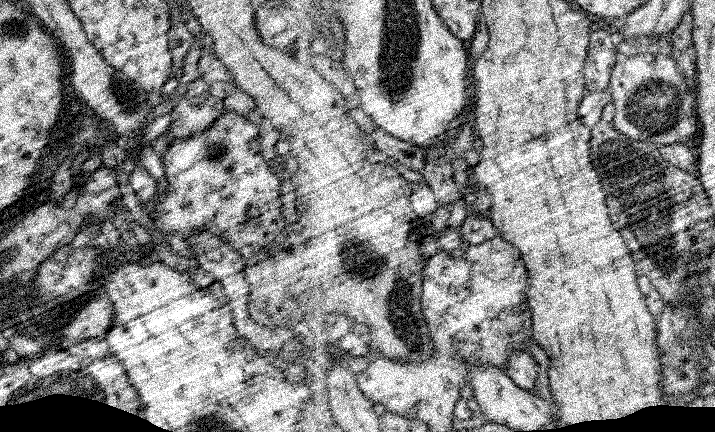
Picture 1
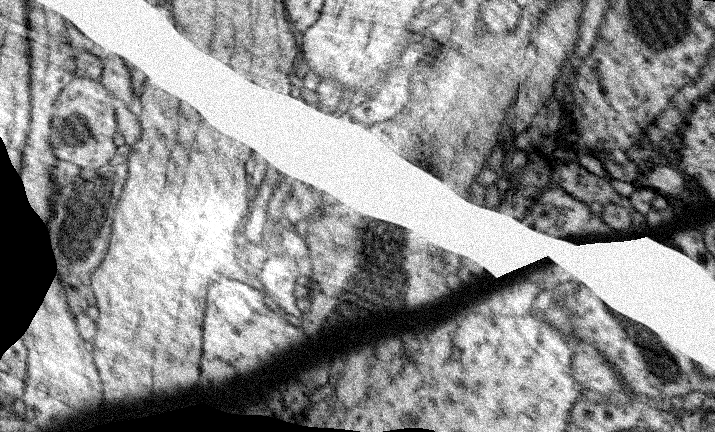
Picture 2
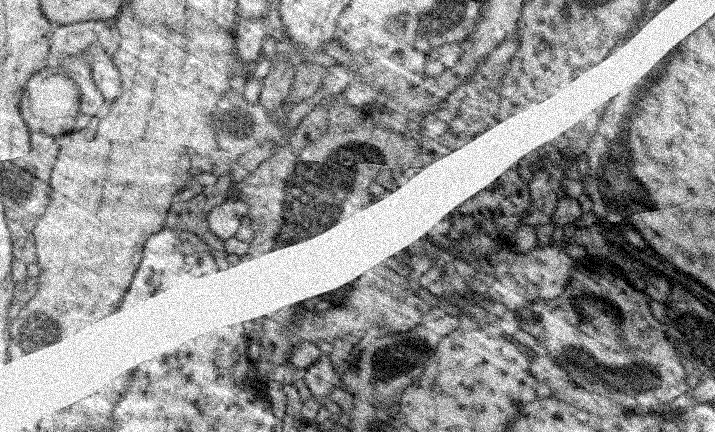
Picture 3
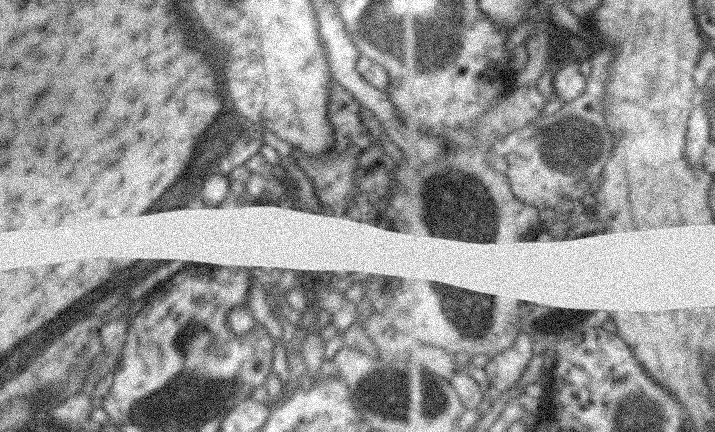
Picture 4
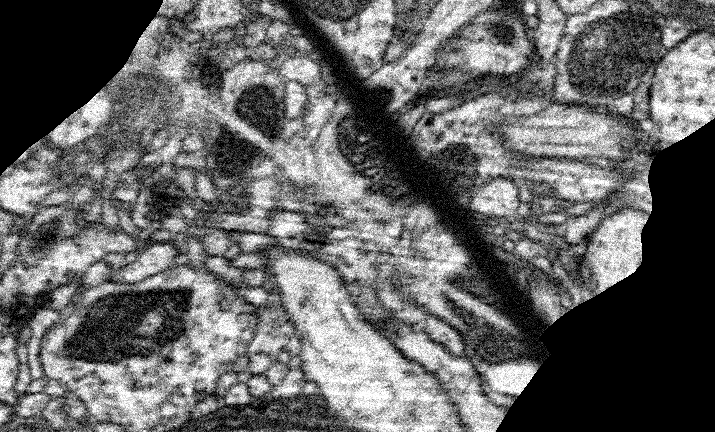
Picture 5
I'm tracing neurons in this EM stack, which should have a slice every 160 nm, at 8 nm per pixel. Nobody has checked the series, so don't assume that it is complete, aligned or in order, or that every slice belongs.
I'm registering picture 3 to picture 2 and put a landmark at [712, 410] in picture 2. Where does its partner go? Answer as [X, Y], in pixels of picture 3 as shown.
[689, 411]

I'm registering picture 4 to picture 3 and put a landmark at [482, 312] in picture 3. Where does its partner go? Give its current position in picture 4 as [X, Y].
[304, 347]

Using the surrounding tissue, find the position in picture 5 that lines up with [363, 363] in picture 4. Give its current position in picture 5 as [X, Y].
[245, 195]

